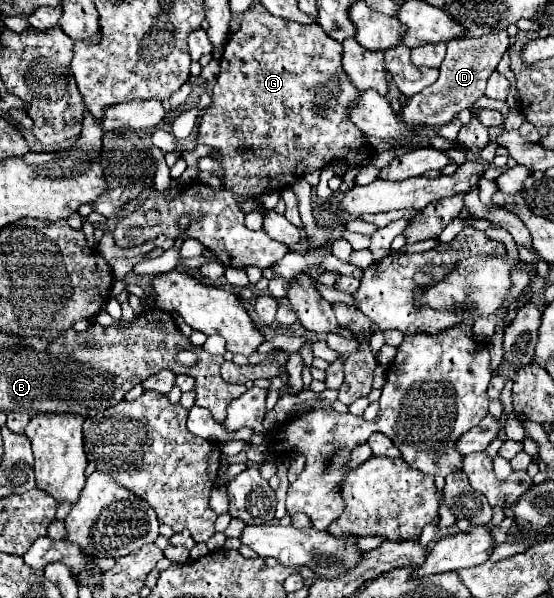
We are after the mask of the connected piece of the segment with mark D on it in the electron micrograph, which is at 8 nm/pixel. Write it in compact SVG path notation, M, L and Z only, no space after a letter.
M505 31L475 37L475 39L455 39L447 43L447 55L439 67L439 79L419 91L417 95L409 97L407 103L399 111L399 123L409 127L423 127L423 125L447 125L451 123L461 109L471 109L473 103L485 95L487 77L495 71L501 55L509 47L509 37Z

